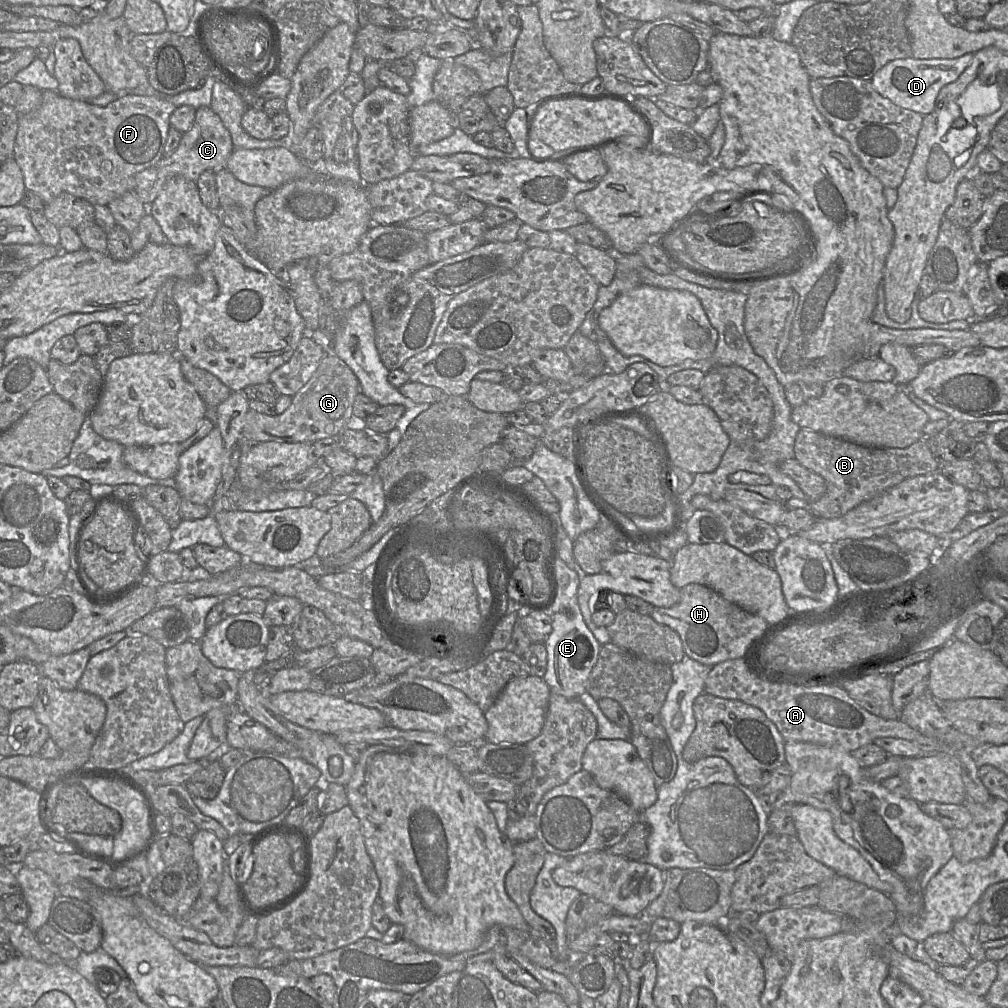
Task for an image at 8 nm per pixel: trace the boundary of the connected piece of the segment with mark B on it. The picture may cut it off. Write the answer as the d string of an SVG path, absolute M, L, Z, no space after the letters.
M801 428L795 439L794 453L794 458L802 466L826 481L826 493L819 500L809 502L809 510L817 519L839 518L907 478L939 471L939 464L926 439L907 448L869 448Z

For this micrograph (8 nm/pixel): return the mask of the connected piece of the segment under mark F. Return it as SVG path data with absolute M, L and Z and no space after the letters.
M42 90L41 104L27 114L19 115L18 130L14 145L14 159L19 165L24 178L26 191L32 191L42 198L45 204L51 202L62 192L68 192L78 198L87 200L93 206L107 206L112 200L127 192L134 192L135 176L139 172L155 165L163 158L164 145L170 129L170 115L176 109L175 105L166 99L155 96L125 95L105 107L100 107L82 100L74 100L61 96L58 91Z

